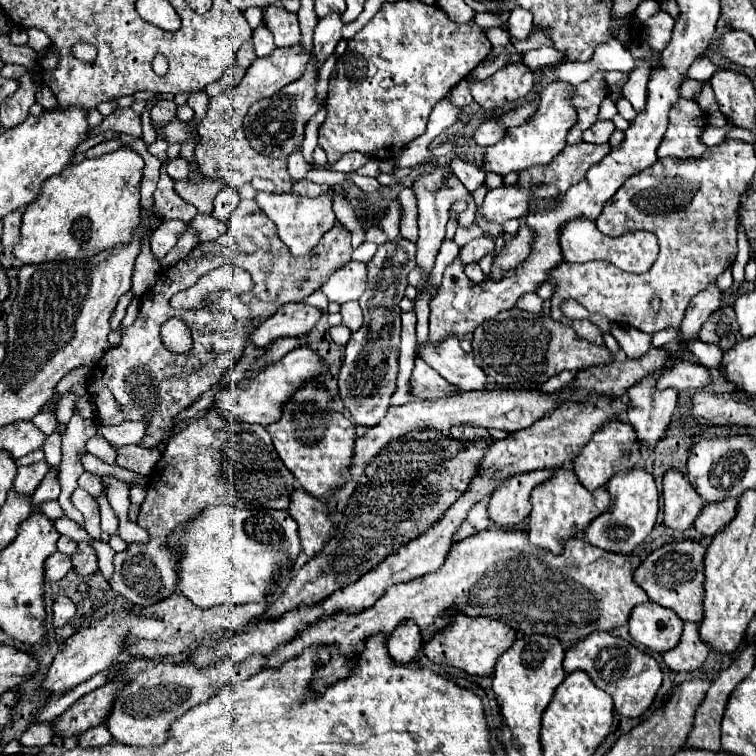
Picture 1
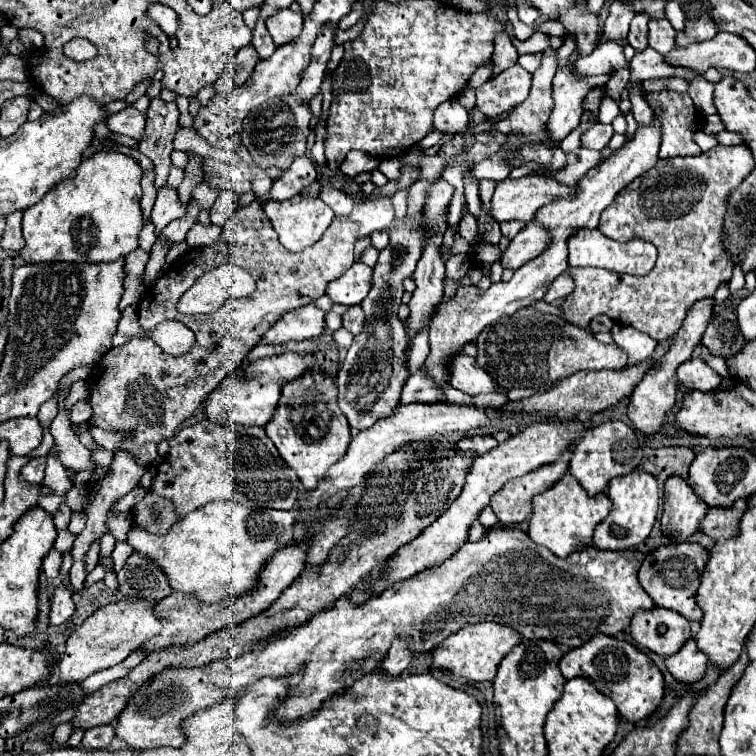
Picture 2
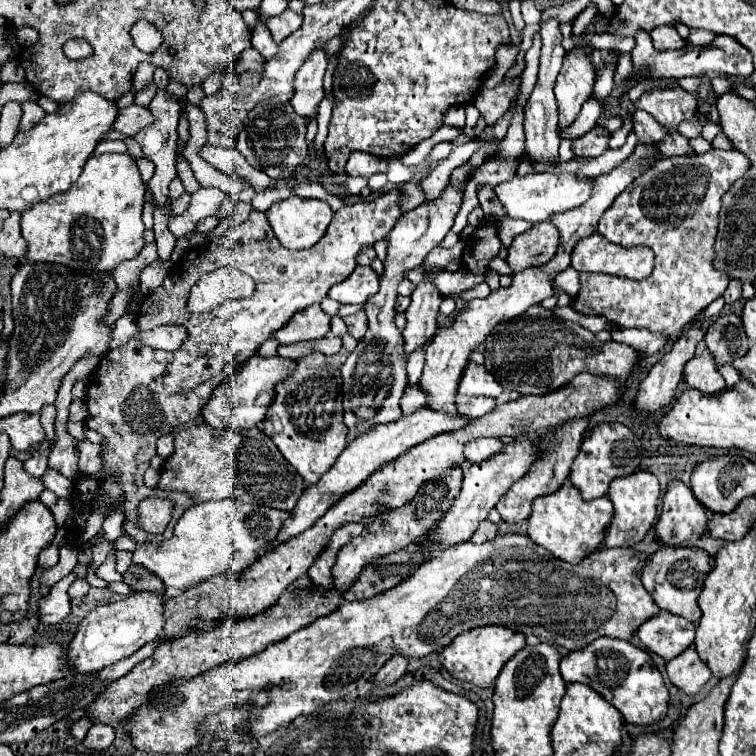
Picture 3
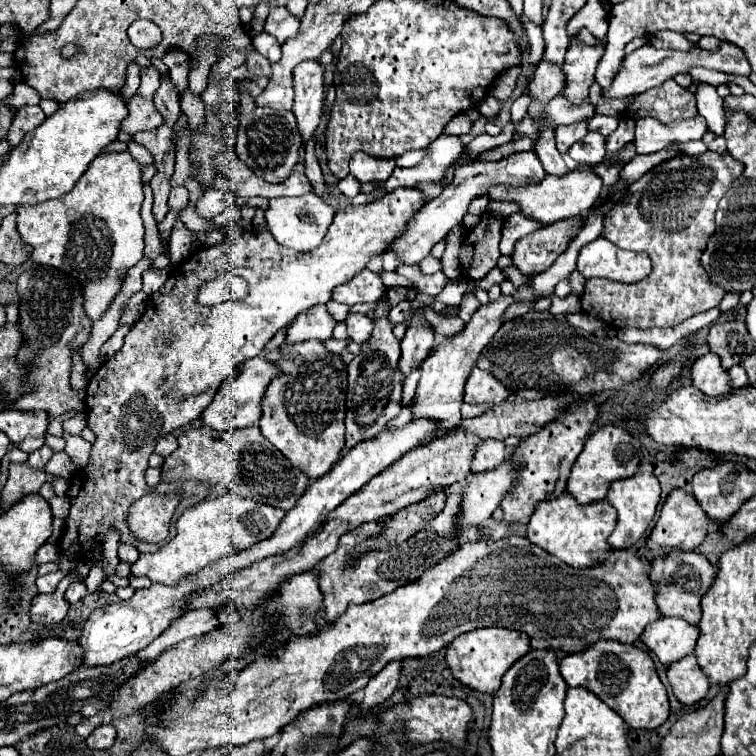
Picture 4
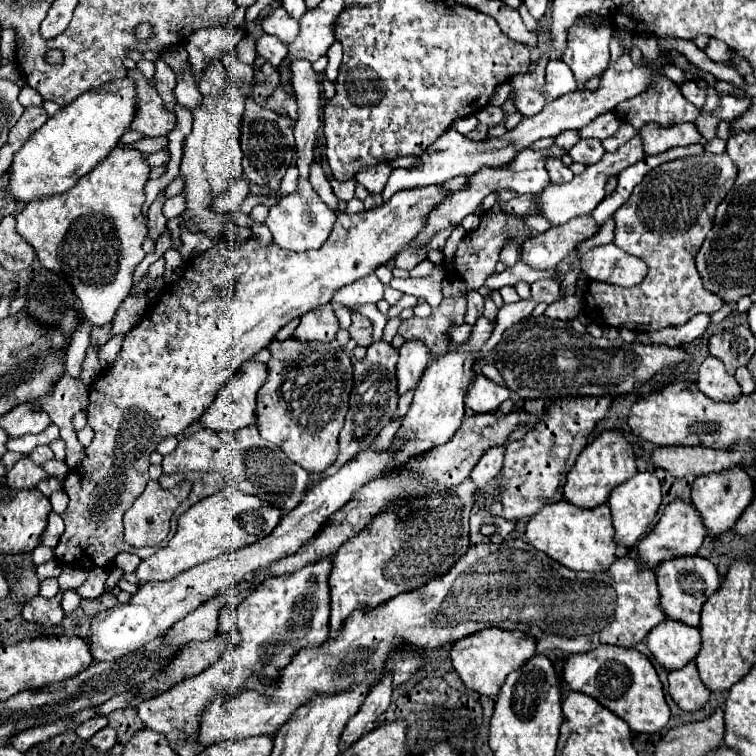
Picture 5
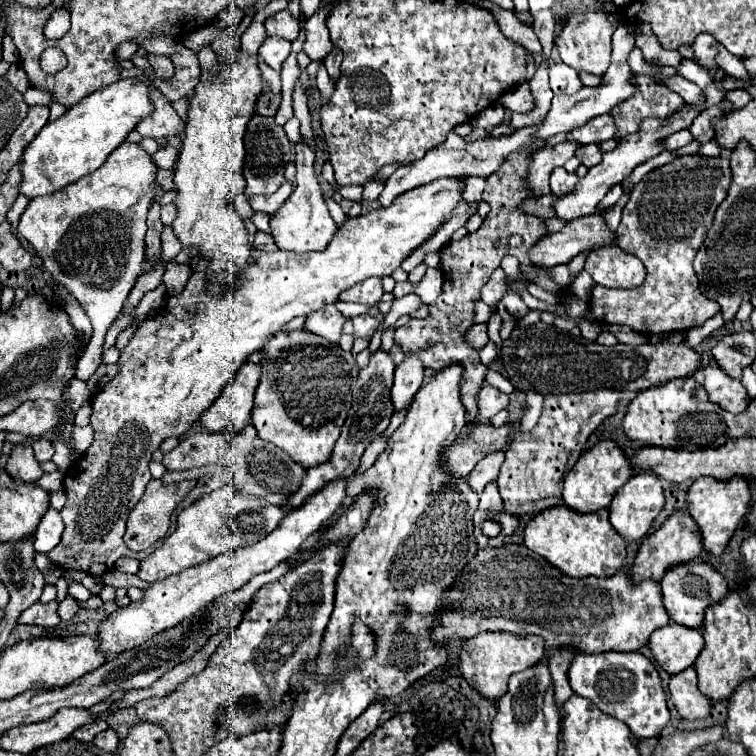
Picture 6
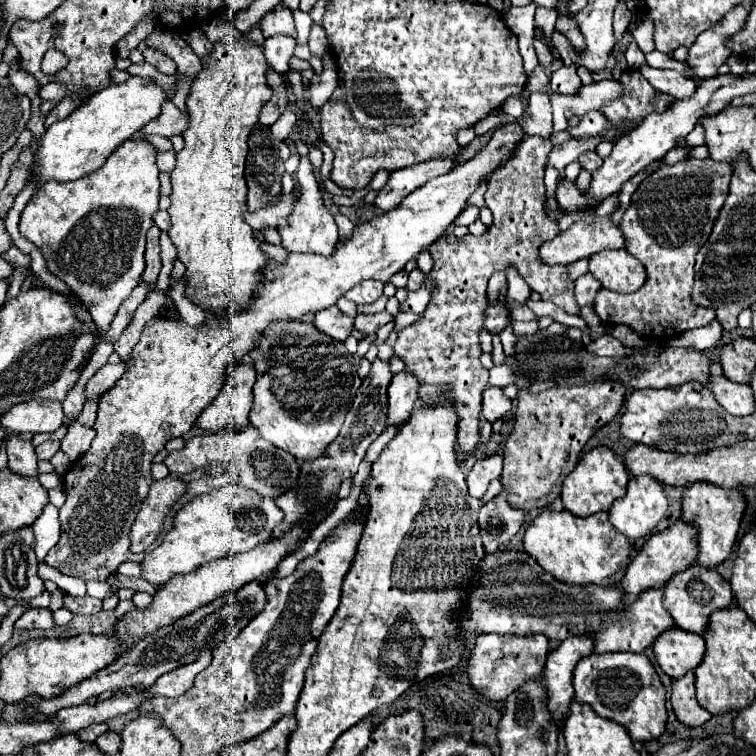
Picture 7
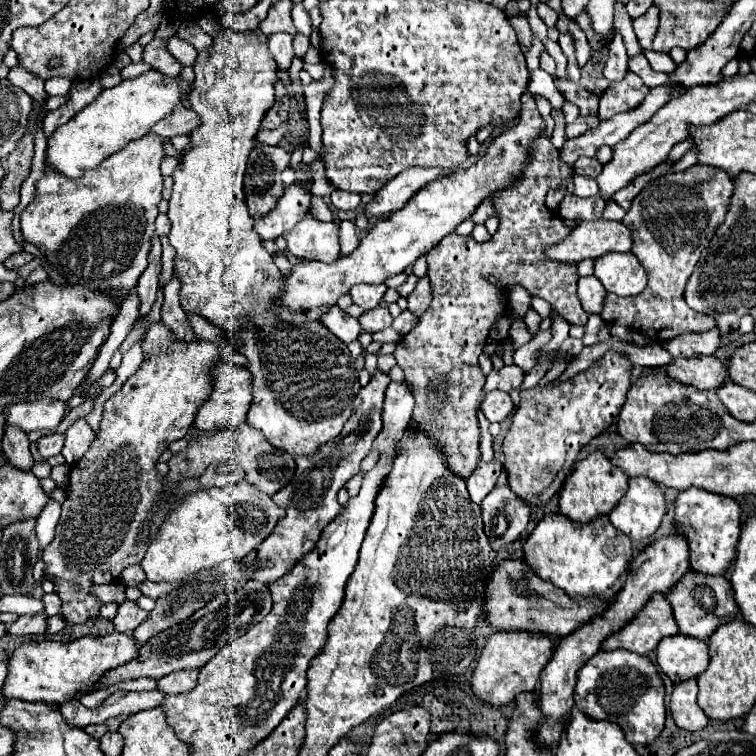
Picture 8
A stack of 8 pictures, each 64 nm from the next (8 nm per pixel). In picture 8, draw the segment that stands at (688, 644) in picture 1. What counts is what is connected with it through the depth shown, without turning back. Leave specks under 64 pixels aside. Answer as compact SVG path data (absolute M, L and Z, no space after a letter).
M688 678L688 682L674 684L672 702L670 702L670 710L672 710L676 726L682 730L688 730L688 732L702 730L708 724L708 716L696 704L698 686L692 680L694 678Z

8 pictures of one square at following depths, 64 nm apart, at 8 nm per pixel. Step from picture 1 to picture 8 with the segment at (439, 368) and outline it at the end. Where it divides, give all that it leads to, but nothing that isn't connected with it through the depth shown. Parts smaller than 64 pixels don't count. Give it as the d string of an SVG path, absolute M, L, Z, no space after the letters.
M492 390L484 396L482 402L482 412L490 422L502 422L510 412L514 410L514 404L508 396L508 392L502 390Z

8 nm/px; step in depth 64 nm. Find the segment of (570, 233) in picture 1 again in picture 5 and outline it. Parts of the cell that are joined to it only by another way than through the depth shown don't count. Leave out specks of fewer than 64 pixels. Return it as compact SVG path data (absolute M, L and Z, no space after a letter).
M612 242L590 248L580 258L580 266L590 280L608 282L616 286L636 286L644 280L648 270L648 264L642 258L620 250Z

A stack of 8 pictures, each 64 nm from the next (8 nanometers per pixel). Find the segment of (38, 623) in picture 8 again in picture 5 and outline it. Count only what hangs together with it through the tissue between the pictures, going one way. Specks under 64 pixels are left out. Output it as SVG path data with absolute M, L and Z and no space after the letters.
M58 592L54 598L42 598L36 596L32 602L26 602L22 616L28 622L40 622L40 624L60 624L64 618L62 610L62 592Z

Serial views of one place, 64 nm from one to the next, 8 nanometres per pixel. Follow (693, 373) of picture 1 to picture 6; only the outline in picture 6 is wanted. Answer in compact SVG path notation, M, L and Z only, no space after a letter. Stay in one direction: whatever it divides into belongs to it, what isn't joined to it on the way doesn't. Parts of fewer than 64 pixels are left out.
M720 366L704 368L704 388L712 402L732 412L742 412L750 400L740 380L728 378L728 374L720 370Z

